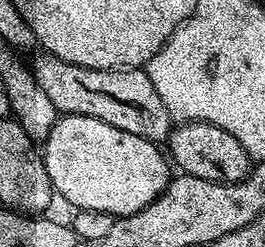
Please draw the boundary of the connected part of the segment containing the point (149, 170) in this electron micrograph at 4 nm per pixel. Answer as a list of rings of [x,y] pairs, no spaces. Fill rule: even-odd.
[[[60,115],[53,130],[49,130],[46,140],[42,141],[41,155],[45,162],[45,170],[51,179],[52,189],[58,195],[60,192],[72,204],[72,209],[103,211],[118,218],[137,214],[167,189],[167,181],[172,179],[173,172],[164,149],[162,152],[159,148],[162,147],[156,141],[129,134],[125,130],[117,130],[117,126],[109,126],[109,122],[84,116]]]

